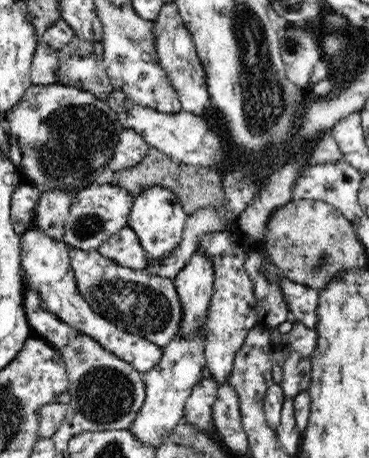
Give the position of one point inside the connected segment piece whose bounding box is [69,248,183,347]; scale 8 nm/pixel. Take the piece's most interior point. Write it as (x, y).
(147, 305)

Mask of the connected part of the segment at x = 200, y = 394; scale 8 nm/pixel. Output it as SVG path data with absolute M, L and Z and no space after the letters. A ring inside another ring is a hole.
M212 377L202 378L202 381L192 388L192 394L187 399L183 410L185 422L194 425L201 431L209 432L215 440L221 440L221 438L216 432L216 425L212 423L212 404L216 402L220 385Z

